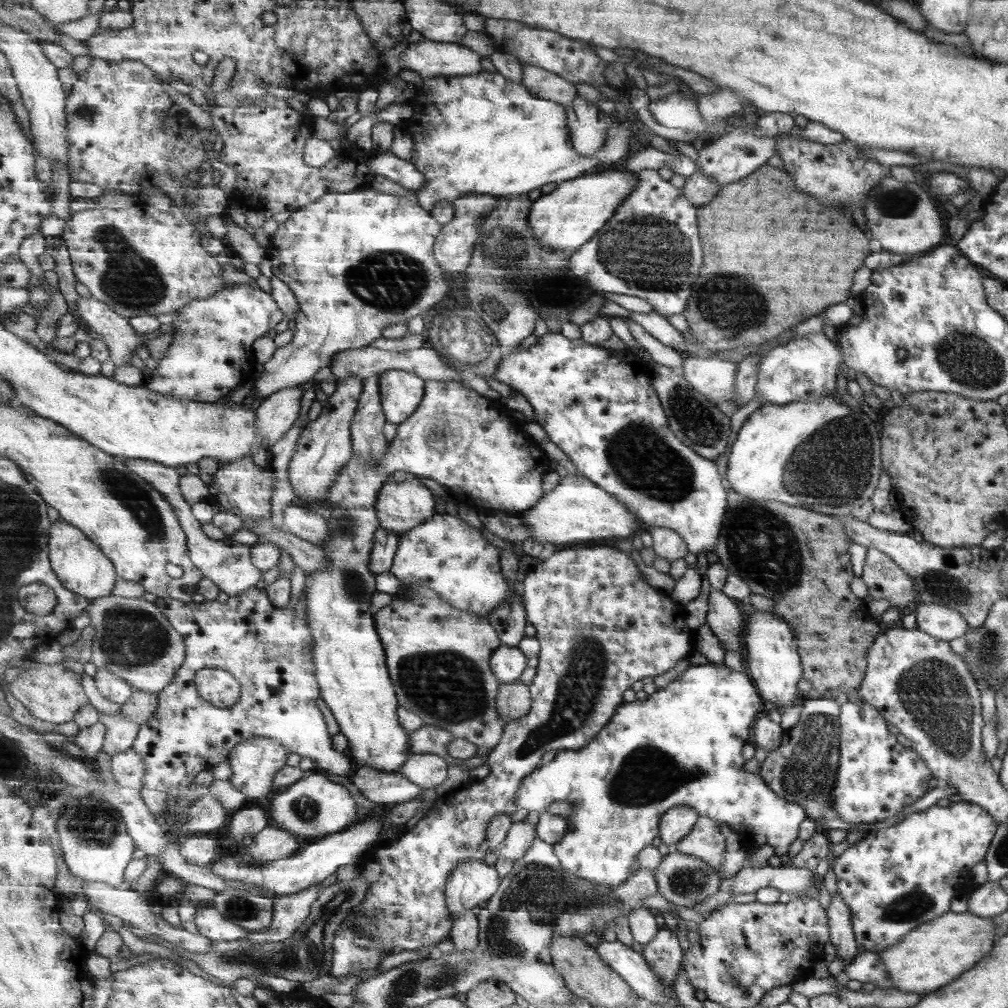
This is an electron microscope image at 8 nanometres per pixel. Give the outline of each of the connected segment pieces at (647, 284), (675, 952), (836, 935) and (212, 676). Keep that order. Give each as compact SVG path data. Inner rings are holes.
M644 170L639 175L634 189L624 203L616 208L613 218L597 231L588 244L571 256L571 275L584 279L595 291L644 298L655 308L657 314L665 318L681 315L688 310L688 300L696 291L695 280L699 278L703 266L699 207L685 196L681 188L676 188L664 177L659 176L656 170Z
M667 926L659 929L653 942L644 946L643 954L657 974L674 990L680 968L683 967L681 942Z
M837 893L831 897L827 905L828 927L830 943L837 950L836 959L845 960L845 965L851 961L858 952L858 944L854 939L851 913L848 904Z
M201 670L194 679L200 695L213 706L231 708L242 695L241 684L225 670Z

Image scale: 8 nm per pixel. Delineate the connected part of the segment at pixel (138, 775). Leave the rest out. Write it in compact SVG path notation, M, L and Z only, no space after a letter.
M133 748L123 754L112 756L110 769L110 774L119 787L136 789L137 791L144 788L147 766L145 766L145 760Z

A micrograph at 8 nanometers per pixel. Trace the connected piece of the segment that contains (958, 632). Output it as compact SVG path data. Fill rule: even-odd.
M917 604L912 609L916 628L937 640L949 641L964 636L969 626L956 609L947 605Z

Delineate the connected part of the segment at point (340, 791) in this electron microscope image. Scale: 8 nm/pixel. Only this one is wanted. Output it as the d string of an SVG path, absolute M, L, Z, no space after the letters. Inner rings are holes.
M312 771L299 782L292 784L291 787L282 791L276 791L271 797L270 818L272 824L292 832L295 836L299 836L306 843L316 843L326 836L343 832L350 828L359 818L357 812L357 803L351 797L349 789L328 780L321 772Z

